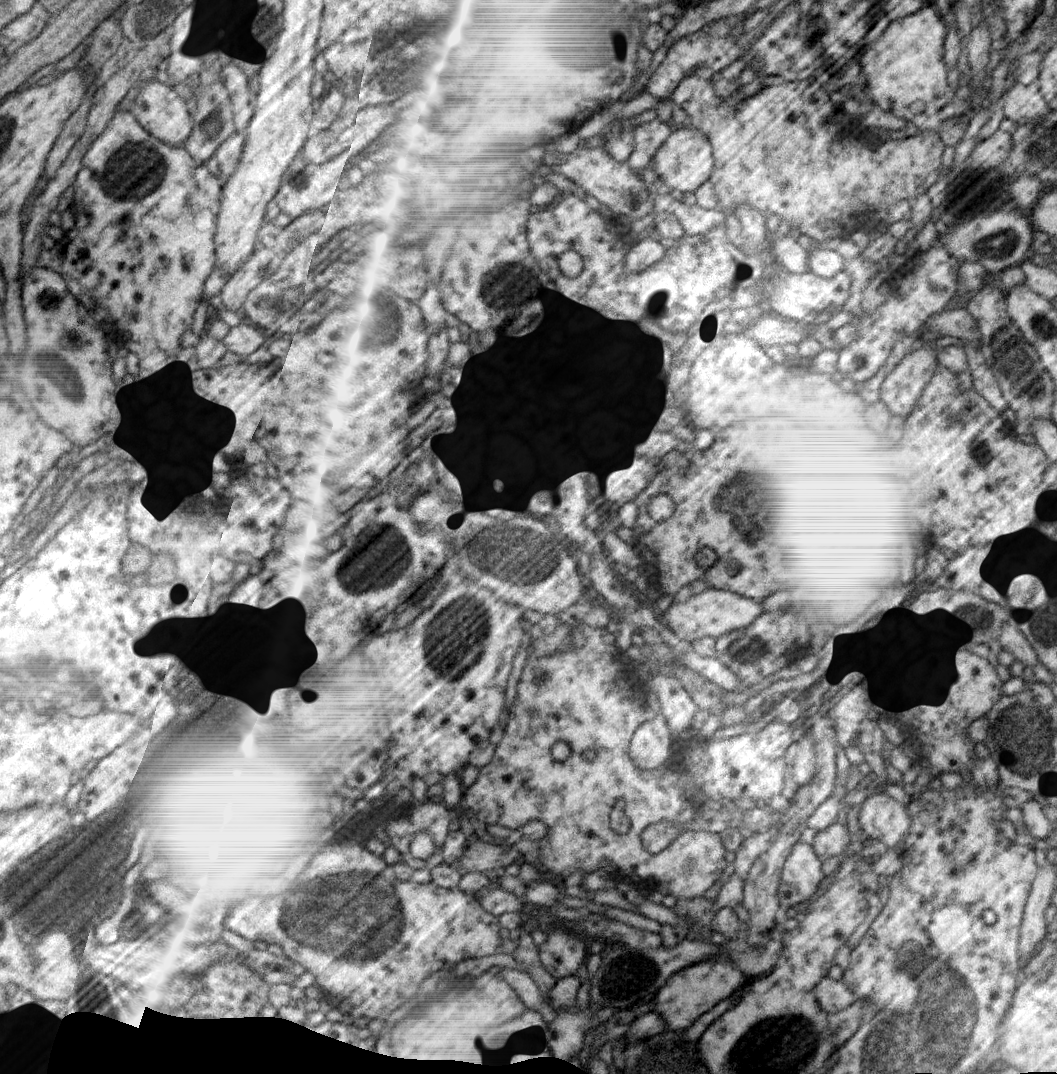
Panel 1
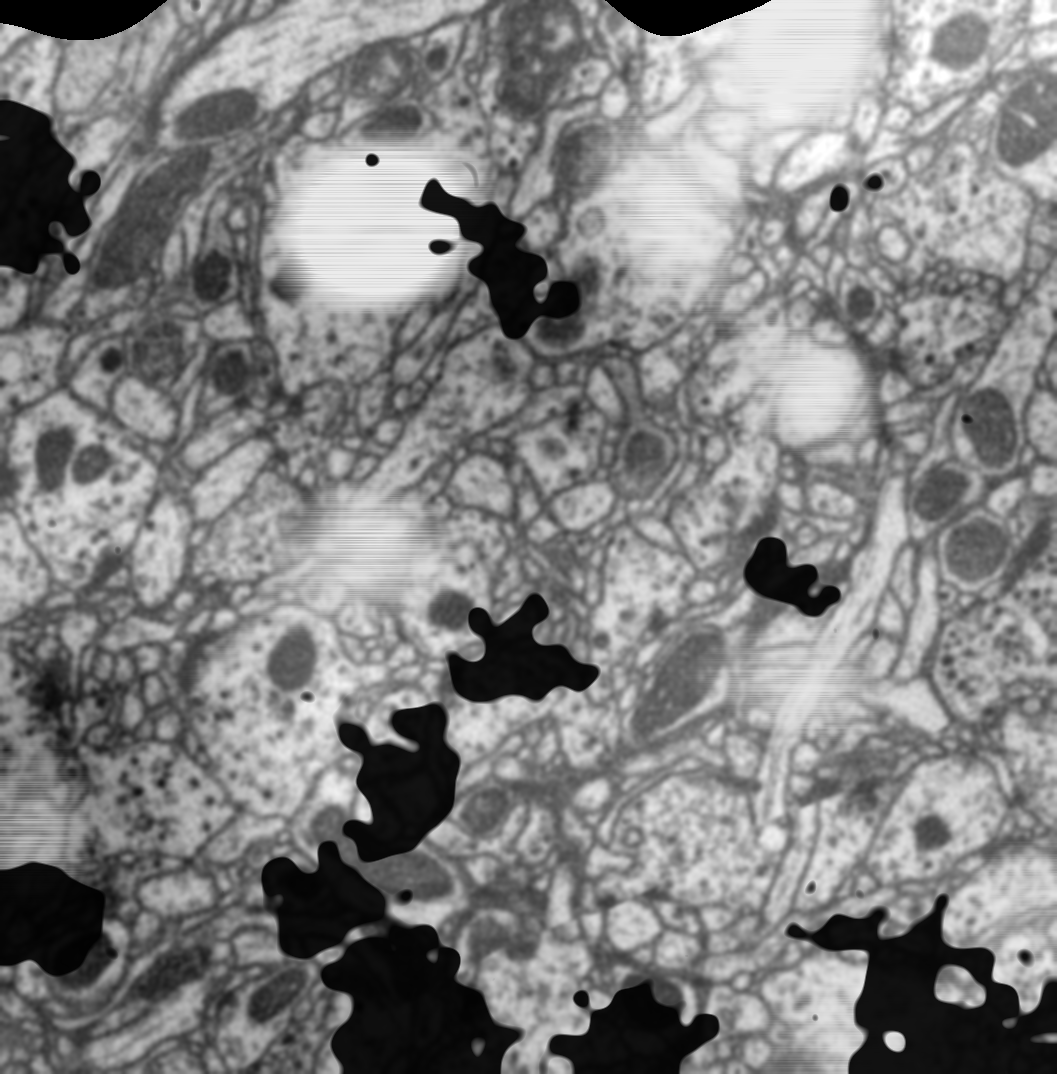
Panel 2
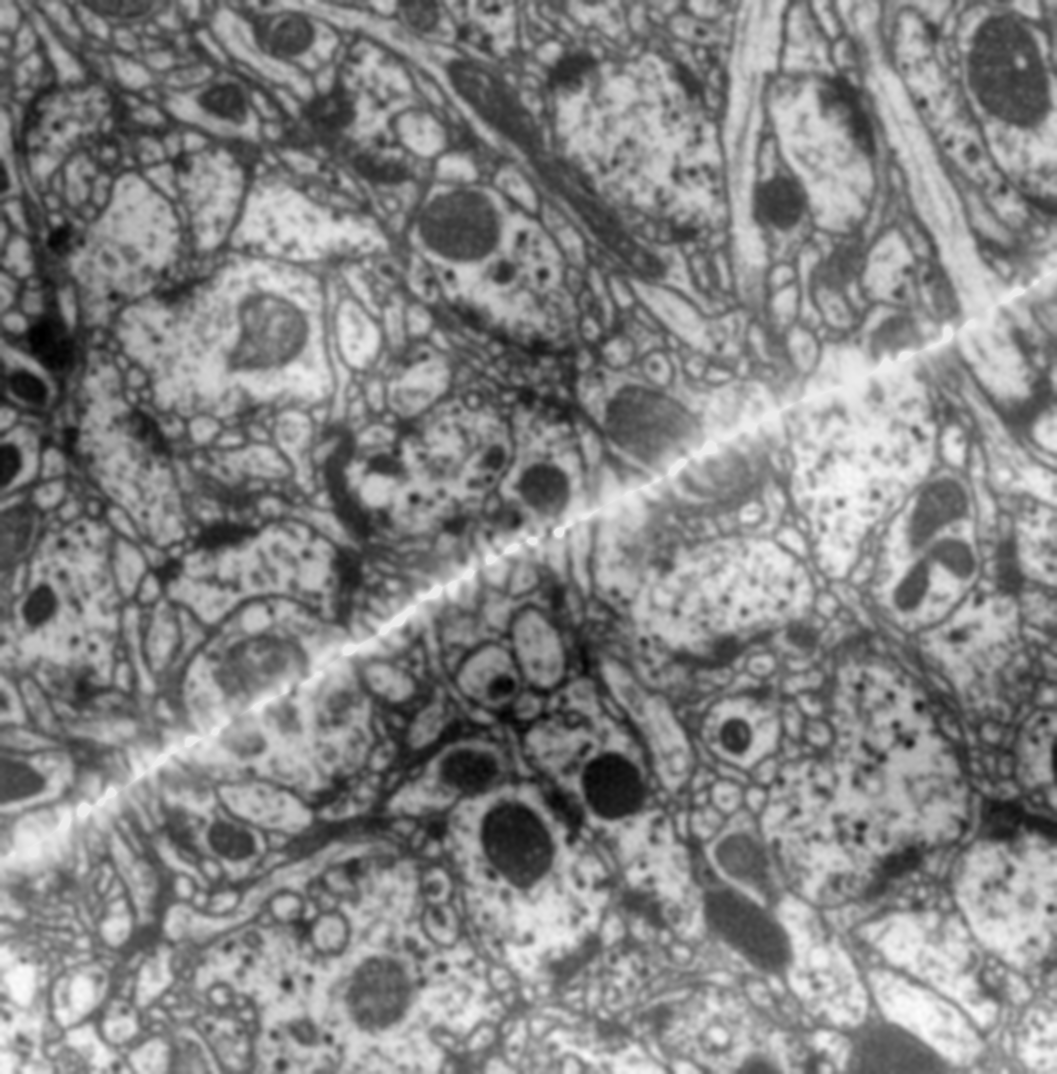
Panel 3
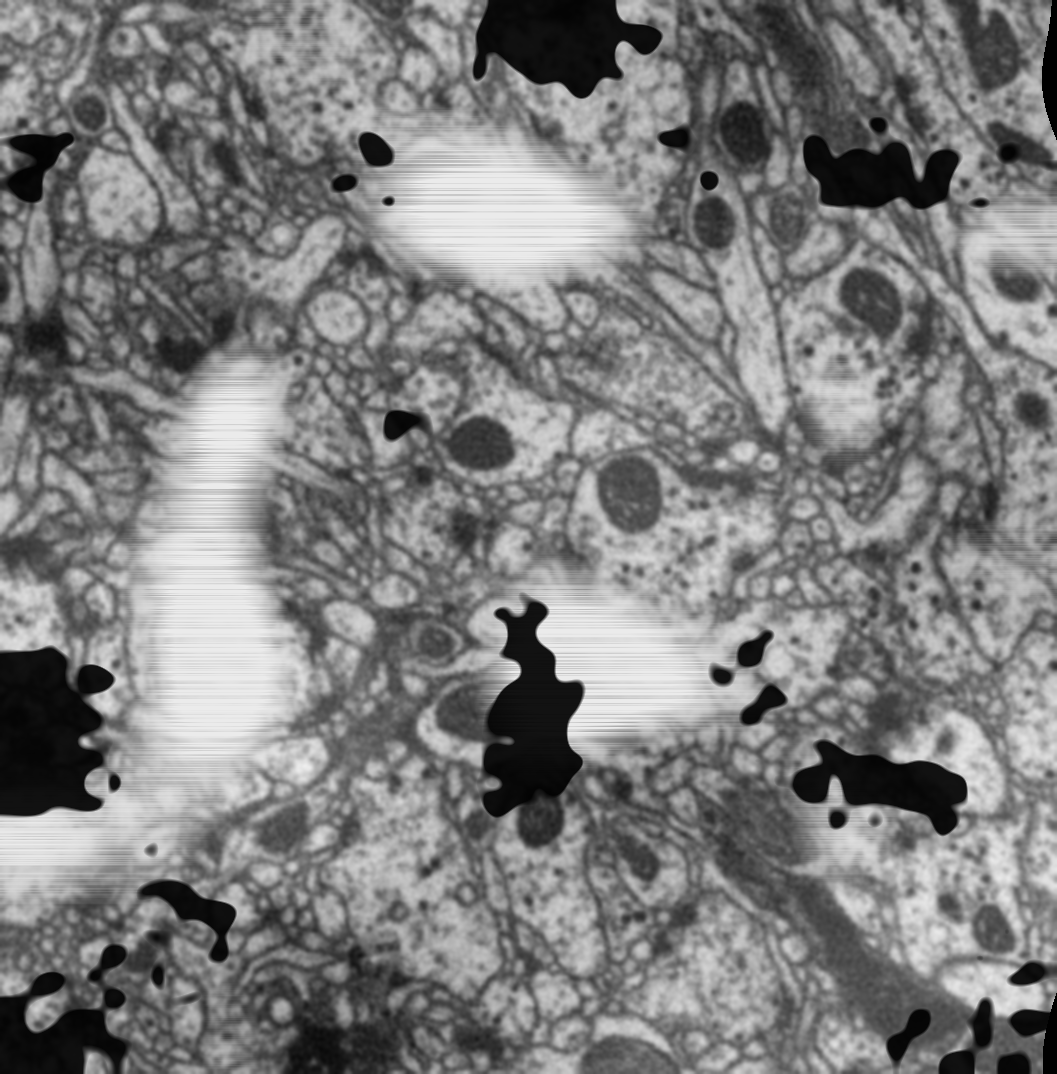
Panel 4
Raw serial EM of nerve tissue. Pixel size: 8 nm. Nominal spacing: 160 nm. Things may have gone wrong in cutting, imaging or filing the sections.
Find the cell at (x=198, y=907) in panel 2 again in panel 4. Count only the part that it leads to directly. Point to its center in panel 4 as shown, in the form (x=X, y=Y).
(x=754, y=735)

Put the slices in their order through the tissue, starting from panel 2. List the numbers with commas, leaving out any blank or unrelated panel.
2, 4, 1, 3

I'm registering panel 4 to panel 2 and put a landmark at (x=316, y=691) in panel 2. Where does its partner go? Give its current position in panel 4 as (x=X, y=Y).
(x=607, y=532)

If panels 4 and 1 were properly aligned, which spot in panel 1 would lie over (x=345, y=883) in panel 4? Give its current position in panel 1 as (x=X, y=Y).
(x=631, y=733)

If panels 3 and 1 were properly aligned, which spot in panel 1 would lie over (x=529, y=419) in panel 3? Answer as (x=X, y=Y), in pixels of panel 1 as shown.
(x=515, y=217)

